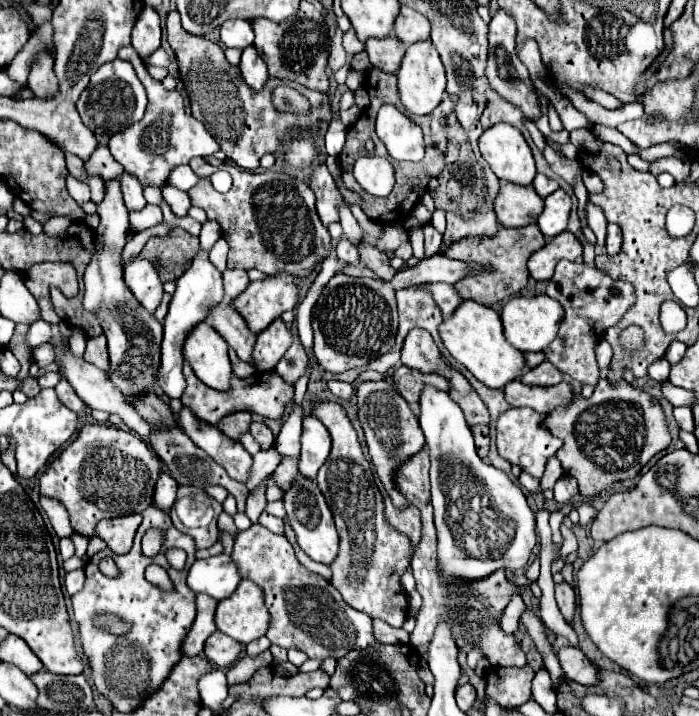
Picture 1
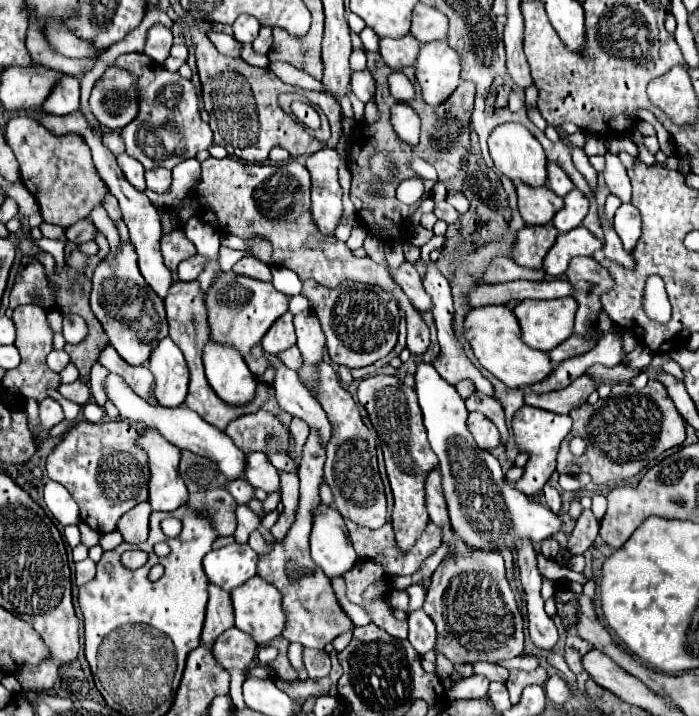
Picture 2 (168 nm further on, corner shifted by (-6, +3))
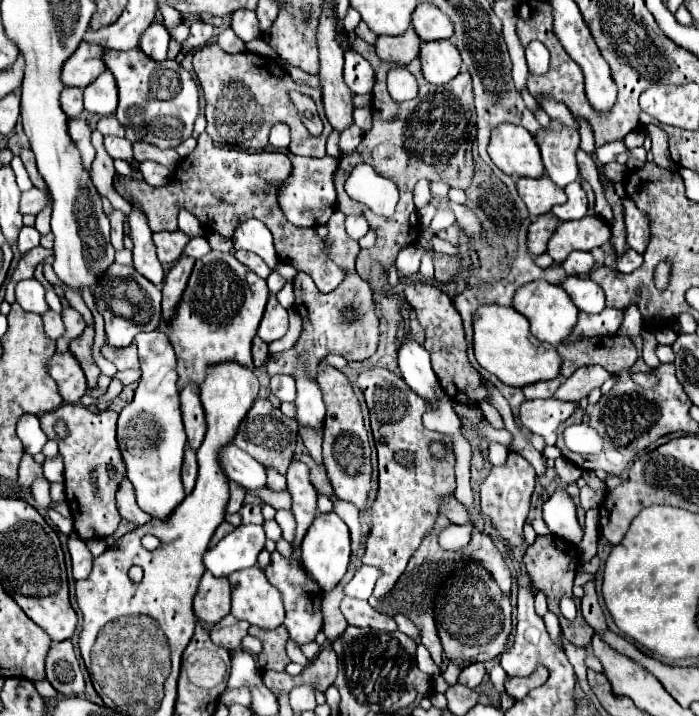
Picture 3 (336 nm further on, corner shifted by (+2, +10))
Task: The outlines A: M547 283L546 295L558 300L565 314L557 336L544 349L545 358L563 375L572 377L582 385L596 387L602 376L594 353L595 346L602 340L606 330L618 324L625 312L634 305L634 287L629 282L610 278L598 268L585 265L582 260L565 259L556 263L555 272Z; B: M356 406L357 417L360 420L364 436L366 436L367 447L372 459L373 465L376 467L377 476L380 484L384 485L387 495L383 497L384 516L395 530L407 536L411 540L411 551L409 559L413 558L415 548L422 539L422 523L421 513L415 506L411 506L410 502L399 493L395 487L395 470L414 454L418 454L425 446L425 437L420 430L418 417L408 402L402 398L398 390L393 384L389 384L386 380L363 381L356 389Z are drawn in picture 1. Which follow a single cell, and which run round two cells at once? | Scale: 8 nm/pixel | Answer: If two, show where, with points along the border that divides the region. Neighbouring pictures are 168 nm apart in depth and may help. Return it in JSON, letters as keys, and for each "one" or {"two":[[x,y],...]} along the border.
{"A":"one","B":{"two":[[387,495],[391,502],[400,509],[410,506]]}}

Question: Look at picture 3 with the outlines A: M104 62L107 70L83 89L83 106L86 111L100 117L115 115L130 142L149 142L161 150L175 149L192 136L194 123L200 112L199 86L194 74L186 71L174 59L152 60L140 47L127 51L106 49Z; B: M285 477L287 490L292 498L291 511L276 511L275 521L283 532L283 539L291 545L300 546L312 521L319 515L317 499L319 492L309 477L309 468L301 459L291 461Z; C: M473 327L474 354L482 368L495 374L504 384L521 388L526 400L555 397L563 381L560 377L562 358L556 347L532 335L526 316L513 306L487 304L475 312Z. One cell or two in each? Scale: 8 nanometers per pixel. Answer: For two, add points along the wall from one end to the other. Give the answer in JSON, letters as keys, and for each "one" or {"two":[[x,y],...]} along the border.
{"A":{"two":[[107,68],[112,74],[117,88],[115,114]]},"B":{"two":[[291,511],[296,525],[294,544]]},"C":{"two":[[559,376],[551,380],[535,381],[521,388]]}}

